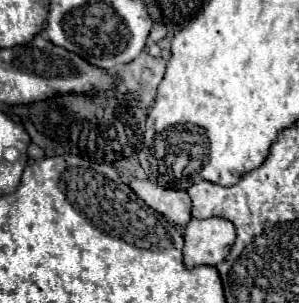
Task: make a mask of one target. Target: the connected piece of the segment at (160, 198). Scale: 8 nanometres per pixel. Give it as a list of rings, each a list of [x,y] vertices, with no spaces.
[[[133,179],[131,189],[155,211],[163,213],[165,219],[169,219],[175,225],[185,227],[191,219],[191,199],[187,191],[171,191],[171,189],[161,189],[151,181],[141,181]]]

